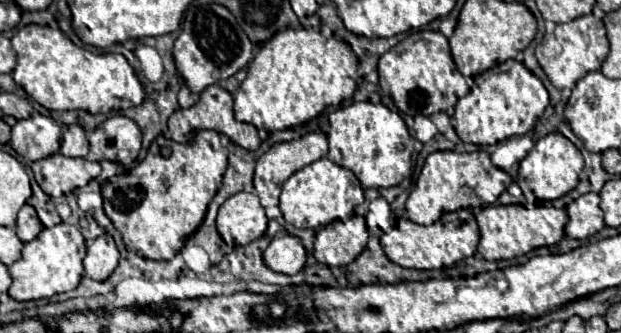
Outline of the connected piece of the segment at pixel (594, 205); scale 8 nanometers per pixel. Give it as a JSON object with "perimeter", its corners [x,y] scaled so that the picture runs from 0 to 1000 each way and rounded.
{"perimeter":[[[948,577],[932,589],[913,619],[913,643],[916,643],[916,673],[910,679],[913,715],[942,721],[961,703],[974,679],[971,631],[965,625],[965,607],[968,607],[965,583]]]}

